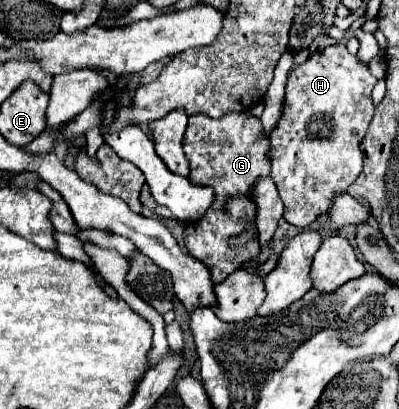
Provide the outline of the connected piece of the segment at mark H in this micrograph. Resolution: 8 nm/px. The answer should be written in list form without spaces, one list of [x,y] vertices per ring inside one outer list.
[[[330,45],[310,55],[302,65],[294,67],[286,83],[286,99],[278,125],[270,133],[272,141],[272,171],[270,179],[276,183],[278,195],[284,203],[284,219],[296,227],[310,225],[318,215],[328,211],[330,199],[336,193],[344,193],[356,177],[362,173],[360,143],[372,123],[374,105],[372,89],[376,79],[368,67],[350,55],[346,45]]]

